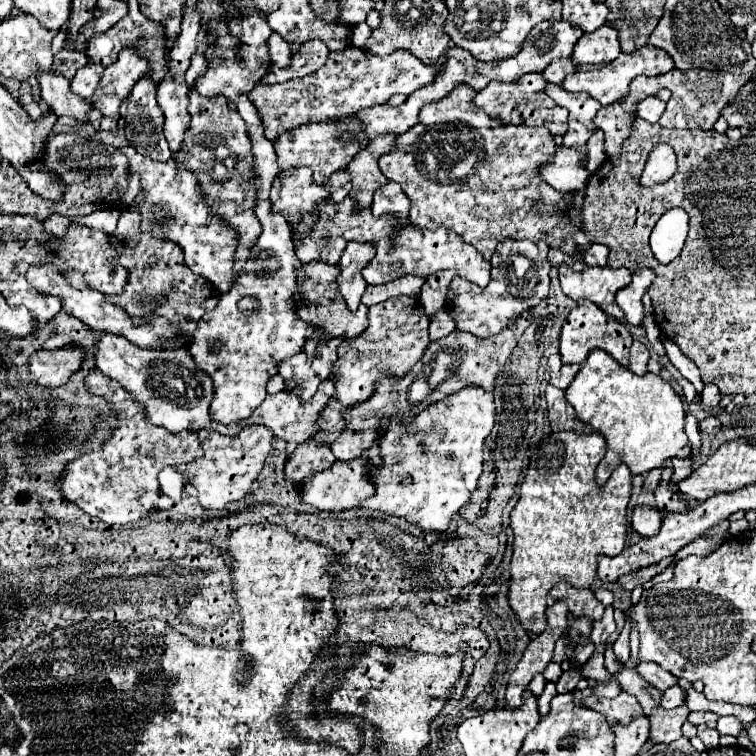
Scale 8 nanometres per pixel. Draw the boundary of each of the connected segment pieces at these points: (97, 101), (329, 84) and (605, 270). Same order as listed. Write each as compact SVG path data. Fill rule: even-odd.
M124 49L118 55L118 61L108 65L102 73L102 81L90 99L90 105L96 107L102 115L118 115L120 103L132 91L132 85L148 71L148 61L142 59L134 49Z
M348 47L342 53L330 53L328 61L310 75L278 85L256 85L248 97L264 121L266 137L274 141L280 133L302 123L346 119L362 107L386 103L394 93L412 95L416 89L432 85L438 73L442 73L442 65L424 65L404 49L390 55L374 55L358 47Z
M566 263L558 269L562 291L578 301L588 299L596 303L606 315L614 319L624 319L620 307L614 303L618 289L626 287L632 281L632 273L628 269L612 269L612 267L586 267L582 271L572 271Z

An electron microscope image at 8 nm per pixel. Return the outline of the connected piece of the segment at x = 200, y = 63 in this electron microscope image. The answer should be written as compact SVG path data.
M194 55L192 57L192 63L190 63L188 71L186 71L186 83L190 87L194 87L194 81L198 77L202 77L202 73L206 73L206 69L208 69L208 61L202 55Z

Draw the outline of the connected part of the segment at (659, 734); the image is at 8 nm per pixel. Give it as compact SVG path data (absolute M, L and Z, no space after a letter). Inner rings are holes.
M686 705L682 707L676 707L676 709L662 709L662 707L656 707L652 709L652 715L648 715L648 721L650 721L650 741L652 743L664 743L664 745L670 745L672 741L680 739L682 737L682 723L686 721L690 711Z

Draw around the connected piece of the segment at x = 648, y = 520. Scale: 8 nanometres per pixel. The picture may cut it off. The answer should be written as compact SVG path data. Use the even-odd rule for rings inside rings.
M640 505L632 511L632 529L638 531L642 537L650 537L660 529L660 513L654 507Z

